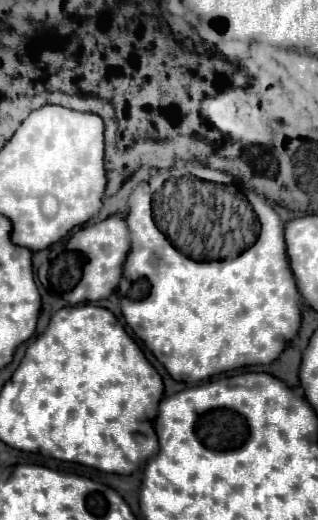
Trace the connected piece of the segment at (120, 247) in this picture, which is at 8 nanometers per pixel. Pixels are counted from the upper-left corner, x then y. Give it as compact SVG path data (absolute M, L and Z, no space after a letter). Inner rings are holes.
M110 216L98 224L92 226L84 226L78 232L74 232L68 242L66 242L66 250L80 250L82 256L86 258L86 264L82 268L82 278L80 282L64 294L64 300L72 306L76 306L78 302L92 302L92 300L104 300L110 296L110 292L116 290L120 276L122 276L122 262L130 250L130 240L128 240L128 228L122 216ZM100 270L100 272L98 272ZM96 282L96 284L94 284ZM96 286L96 288L94 288Z

